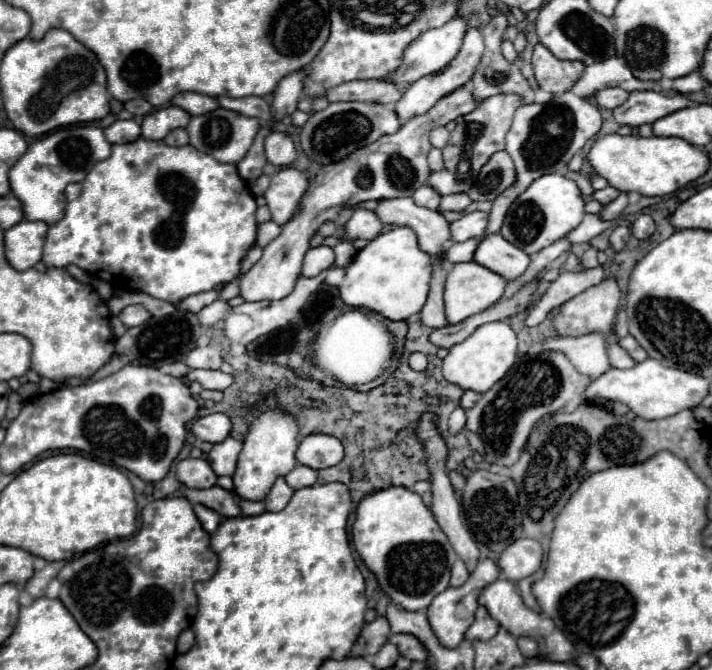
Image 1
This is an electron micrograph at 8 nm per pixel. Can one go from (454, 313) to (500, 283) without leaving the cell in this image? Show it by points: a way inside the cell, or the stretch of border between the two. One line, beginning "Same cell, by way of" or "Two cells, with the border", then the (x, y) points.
Same cell, by way of (477, 303)

